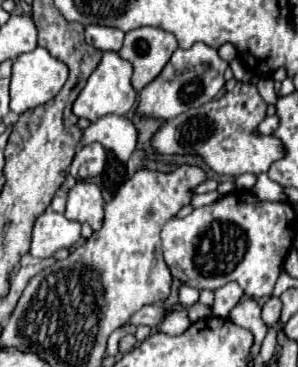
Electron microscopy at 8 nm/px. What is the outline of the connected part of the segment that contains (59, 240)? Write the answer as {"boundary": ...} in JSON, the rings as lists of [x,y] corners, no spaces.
{"boundary":[[[45,210],[33,226],[29,254],[35,258],[51,258],[61,248],[71,248],[81,238],[81,224],[67,220],[63,214]]]}

